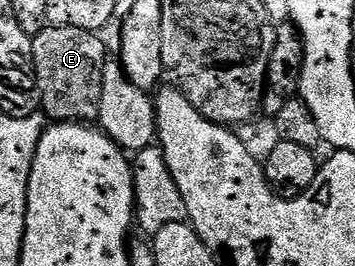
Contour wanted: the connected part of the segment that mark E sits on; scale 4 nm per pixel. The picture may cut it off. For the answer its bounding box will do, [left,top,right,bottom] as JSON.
[33,24,107,122]

